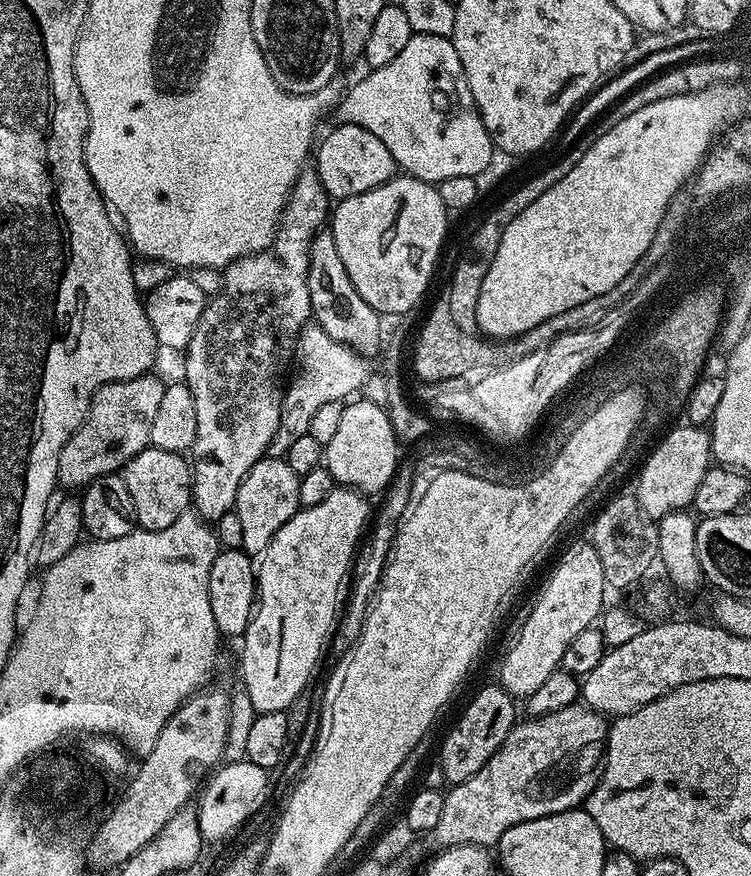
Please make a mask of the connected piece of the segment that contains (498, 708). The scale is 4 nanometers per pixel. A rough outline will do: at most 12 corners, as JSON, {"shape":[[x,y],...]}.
{"shape":[[488,684],[440,744],[449,785],[470,779],[518,723],[517,701]]}

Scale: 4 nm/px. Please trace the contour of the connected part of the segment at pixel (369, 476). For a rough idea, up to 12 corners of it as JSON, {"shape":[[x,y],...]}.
{"shape":[[356,398],[326,446],[337,485],[380,494],[396,475],[390,418]]}

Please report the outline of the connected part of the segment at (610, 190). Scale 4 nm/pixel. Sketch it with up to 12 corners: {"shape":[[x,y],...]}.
{"shape":[[651,103],[506,226],[477,329],[615,287],[729,108]]}

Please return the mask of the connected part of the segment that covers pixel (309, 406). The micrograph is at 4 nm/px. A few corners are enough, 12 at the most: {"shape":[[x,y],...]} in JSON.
{"shape":[[319,326],[300,331],[300,384],[280,401],[271,455],[287,457],[325,402],[355,397],[369,361]]}

